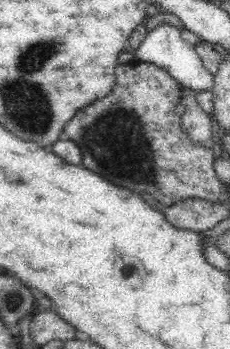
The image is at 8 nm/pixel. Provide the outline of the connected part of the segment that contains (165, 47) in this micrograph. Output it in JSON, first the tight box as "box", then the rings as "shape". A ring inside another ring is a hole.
{"box":[134,22,214,93],"shape":[[[160,22],[158,25],[157,28],[148,32],[140,47],[136,48],[134,60],[152,62],[156,66],[163,67],[174,80],[180,82],[182,89],[191,88],[198,93],[209,90],[210,86],[214,84],[212,73],[204,68],[194,46],[182,39],[180,29],[173,24]]]}

